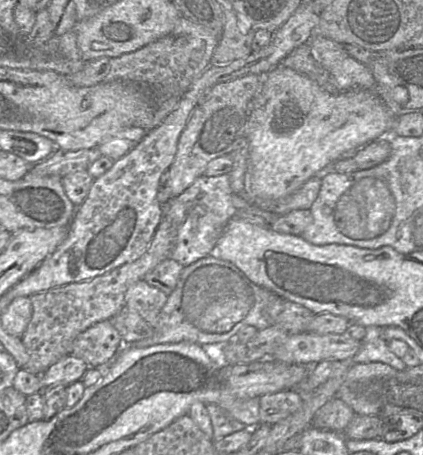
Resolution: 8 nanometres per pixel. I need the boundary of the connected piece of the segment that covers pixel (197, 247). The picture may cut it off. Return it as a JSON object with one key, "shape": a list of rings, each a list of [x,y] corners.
{"shape":[[[228,174],[201,176],[177,198],[184,204],[186,215],[177,231],[170,259],[183,266],[192,264],[212,254],[225,224],[236,215],[232,202],[233,191]]]}

